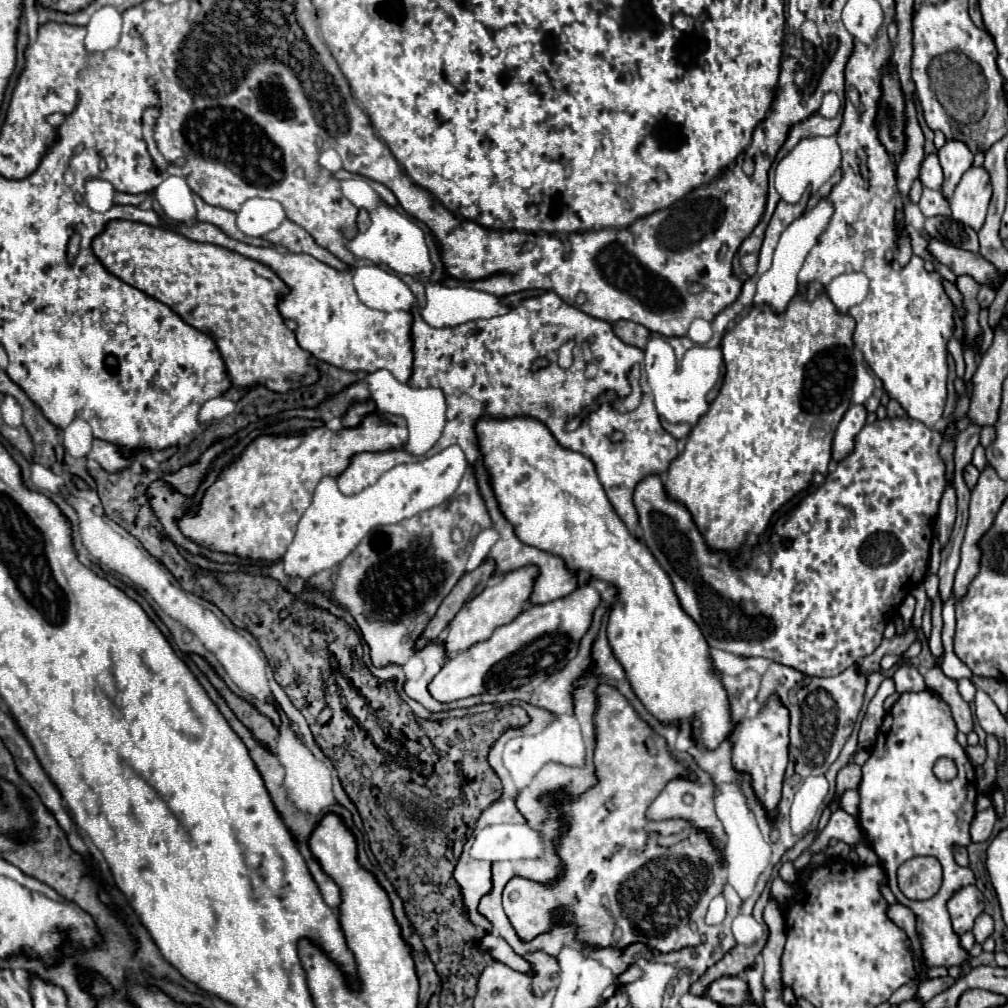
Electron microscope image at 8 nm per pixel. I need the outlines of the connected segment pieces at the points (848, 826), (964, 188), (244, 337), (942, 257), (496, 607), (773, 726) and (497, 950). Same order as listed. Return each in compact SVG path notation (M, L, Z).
M842 809L834 811L828 825L824 827L824 831L818 835L818 839L794 861L794 869L798 873L804 871L804 867L810 863L810 855L818 853L818 851L824 851L828 847L828 841L830 839L838 839L838 841L844 841L848 843L850 847L854 847L854 843L860 841L860 827L858 827L858 821L856 817L844 813Z
M972 165L962 175L958 189L954 189L954 197L950 197L952 217L964 221L974 231L978 231L984 225L990 197L992 197L990 175L986 173L984 167Z
M120 219L106 223L104 231L94 237L92 251L108 273L140 289L142 293L158 299L160 303L168 305L182 321L210 335L216 341L218 351L226 363L232 385L248 387L262 383L272 391L284 393L294 387L318 381L318 371L310 363L312 361L310 353L296 343L294 331L290 331L284 325L284 319L280 317L276 307L280 295L286 293L288 289L278 279L278 275L270 271L266 265L246 259L240 253L234 253L218 245L190 241L188 237L174 233L172 229L166 227L150 227L144 223L120 221Z
M928 239L928 251L930 255L940 261L942 265L950 267L954 275L972 275L980 285L984 283L994 283L996 279L996 269L990 265L980 253L970 253L962 251L950 243L938 241L938 239Z
M522 567L516 569L512 573L506 573L500 581L494 581L492 585L488 585L480 595L476 595L472 601L468 601L458 613L456 617L450 621L448 625L448 635L442 641L444 649L448 653L456 653L456 651L464 651L468 647L472 647L474 643L486 641L490 639L490 635L494 633L496 627L510 623L528 603L528 597L532 593L532 583L538 575L536 567Z
M772 697L762 711L754 717L754 719L742 719L738 729L736 729L736 741L732 747L732 767L738 773L748 773L750 775L750 785L758 797L758 801L762 803L762 807L766 809L768 819L774 823L778 817L778 803L782 797L782 779L784 779L784 771L788 765L788 711L786 707L782 707L778 697Z
M486 933L476 945L478 945L482 951L488 951L496 961L500 961L500 963L504 963L504 965L508 965L508 967L512 967L512 969L516 969L516 971L522 971L522 973L532 975L530 963L524 961L522 957L518 957L518 955L512 951L512 947L510 947L502 937L498 937L496 933Z

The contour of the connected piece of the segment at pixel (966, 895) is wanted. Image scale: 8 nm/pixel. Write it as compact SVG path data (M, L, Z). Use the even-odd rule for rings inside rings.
M974 885L962 887L948 901L948 911L952 917L954 931L958 935L962 935L962 933L972 929L976 917L984 911L984 895Z

